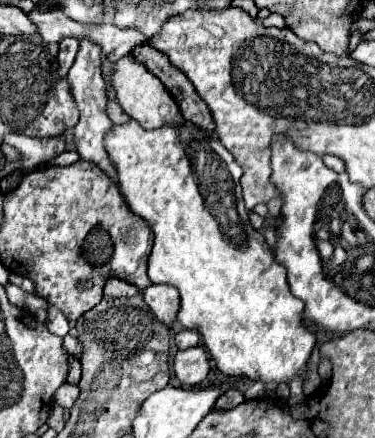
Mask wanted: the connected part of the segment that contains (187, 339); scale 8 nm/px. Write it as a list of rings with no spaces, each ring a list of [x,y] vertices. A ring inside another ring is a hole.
[[[182,330],[176,334],[176,346],[178,348],[192,348],[200,344],[200,332],[198,330]]]

